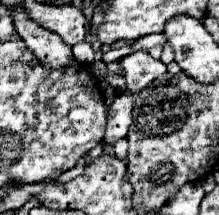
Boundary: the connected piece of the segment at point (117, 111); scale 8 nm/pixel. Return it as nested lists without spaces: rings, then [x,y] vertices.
[[[120,93],[114,97],[110,111],[108,111],[108,125],[104,135],[104,145],[114,145],[118,139],[126,137],[128,127],[132,123],[132,107],[134,99],[132,93]]]

